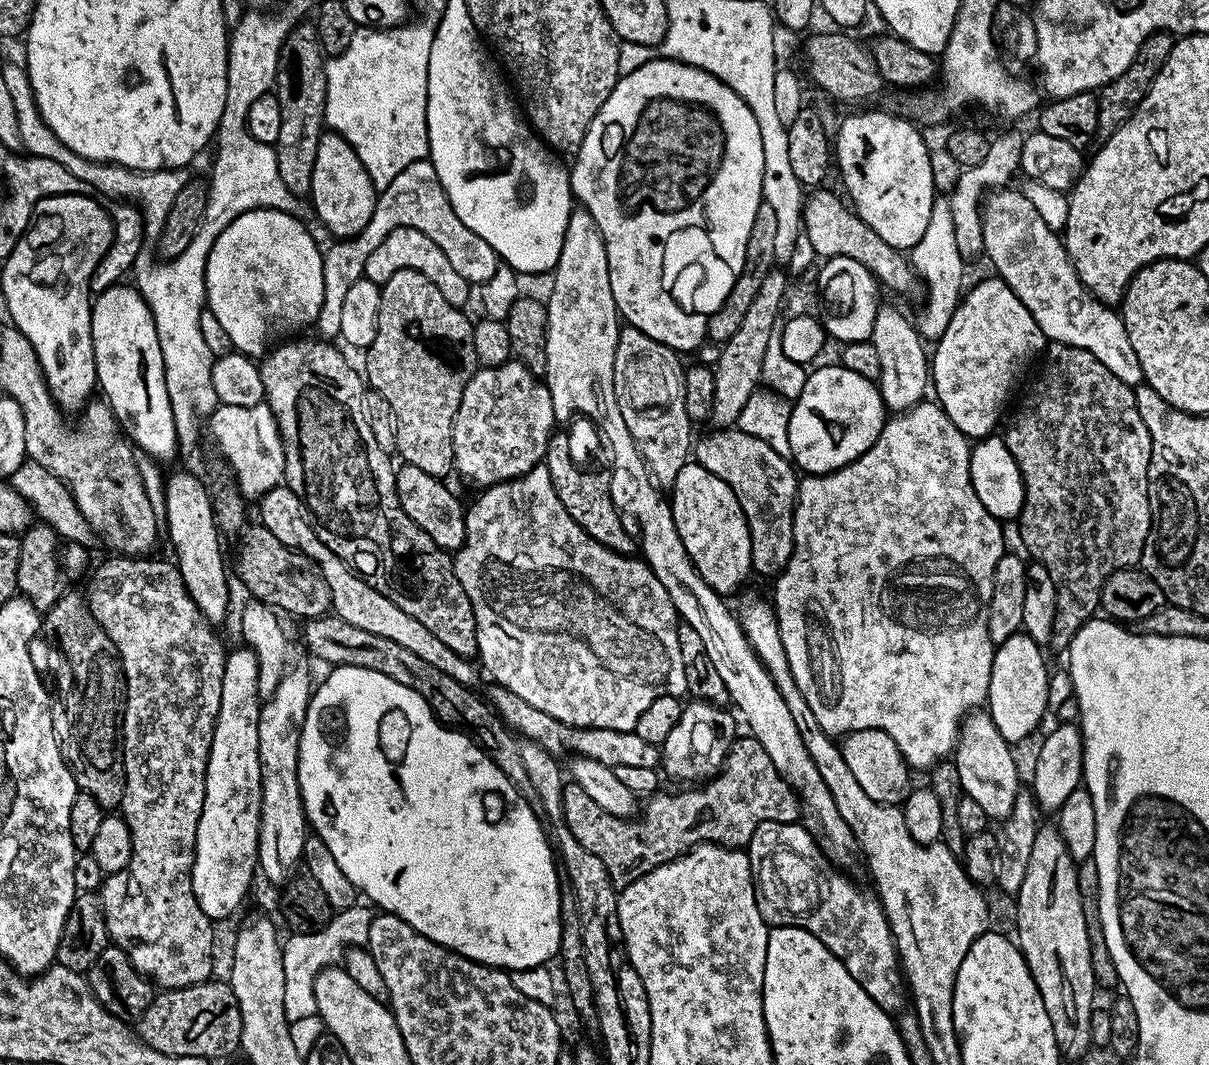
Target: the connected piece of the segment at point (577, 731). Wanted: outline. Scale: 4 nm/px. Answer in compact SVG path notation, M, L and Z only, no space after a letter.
M497 683L491 685L488 700L493 704L495 715L499 716L517 737L533 740L535 744L551 752L553 756L563 757L563 752L572 752L573 757L589 756L594 762L602 762L602 766L616 769L618 766L646 766L659 769L662 764L662 752L659 747L638 738L634 732L622 730L602 730L601 728L571 728L569 724L558 722L558 718L550 718L550 714L542 714L542 710L530 706L530 702L518 698L510 690Z

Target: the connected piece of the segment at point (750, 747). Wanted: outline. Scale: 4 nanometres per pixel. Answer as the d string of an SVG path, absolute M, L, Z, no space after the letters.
M751 734L741 735L732 741L732 748L724 759L724 767L711 780L685 788L688 788L685 792L661 791L660 804L648 804L645 808L643 805L642 814L635 819L623 820L614 814L606 814L606 810L602 810L602 806L598 806L598 802L594 802L594 798L582 790L582 786L568 782L562 794L564 821L570 834L574 834L574 838L578 838L578 842L582 842L590 854L598 854L613 884L623 886L634 883L637 878L653 872L658 866L677 860L698 844L721 844L724 848L743 849L750 844L760 822L794 824L800 820L800 801L796 799L795 792L782 778L782 774L774 770L774 762L770 762L770 754L762 750L762 742L755 740Z

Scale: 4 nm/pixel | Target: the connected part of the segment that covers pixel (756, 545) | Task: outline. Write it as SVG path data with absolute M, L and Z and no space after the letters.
M733 426L712 430L701 440L699 437L694 444L694 460L734 490L734 498L738 498L738 506L742 506L750 530L752 572L775 577L788 564L794 538L792 515L796 505L798 472L789 457L770 450L762 438L754 438Z

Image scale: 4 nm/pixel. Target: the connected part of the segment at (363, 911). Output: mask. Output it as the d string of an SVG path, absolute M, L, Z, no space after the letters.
M357 902L348 908L339 909L329 920L328 925L317 932L297 932L289 935L289 940L285 939L282 944L282 970L286 973L286 995L282 998L286 1018L288 1023L297 1022L300 1018L310 1018L317 1015L316 999L314 998L314 978L323 968L331 968L341 959L342 950L347 950L353 946L367 945L370 938L370 926L374 915L373 909L367 903Z

